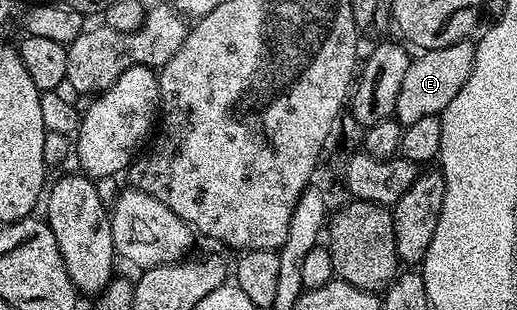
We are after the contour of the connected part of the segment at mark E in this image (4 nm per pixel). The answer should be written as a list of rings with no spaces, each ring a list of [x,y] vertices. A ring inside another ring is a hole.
[[[465,39],[458,43],[450,43],[450,47],[425,49],[419,55],[413,56],[410,67],[406,71],[406,79],[402,79],[402,87],[398,87],[395,120],[399,121],[401,126],[405,126],[415,123],[418,119],[443,113],[450,99],[454,99],[454,95],[462,91],[462,83],[470,79],[475,54],[475,44]]]

